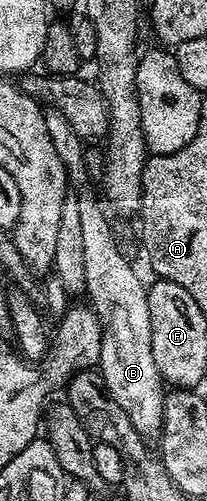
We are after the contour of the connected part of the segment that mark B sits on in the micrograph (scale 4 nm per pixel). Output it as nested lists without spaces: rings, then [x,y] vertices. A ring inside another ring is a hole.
[[[58,108],[45,109],[44,126],[48,126],[48,138],[52,138],[56,158],[60,158],[60,162],[67,170],[69,183],[73,187],[74,184],[78,187],[76,195],[84,233],[86,283],[84,296],[94,309],[94,313],[98,315],[102,327],[98,368],[106,383],[108,394],[116,402],[116,406],[120,406],[120,410],[128,414],[128,422],[136,426],[140,435],[147,438],[157,437],[162,430],[166,397],[164,381],[156,370],[156,358],[152,358],[152,317],[148,314],[147,285],[142,284],[137,270],[126,261],[118,249],[114,236],[110,233],[107,209],[99,193],[97,191],[94,193],[89,188],[90,176],[86,173],[86,152],[82,149],[85,148],[84,141],[76,134],[76,130],[72,130],[68,118],[64,118],[64,114],[60,114]]]

